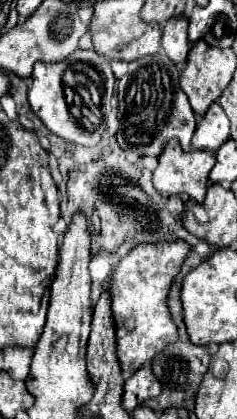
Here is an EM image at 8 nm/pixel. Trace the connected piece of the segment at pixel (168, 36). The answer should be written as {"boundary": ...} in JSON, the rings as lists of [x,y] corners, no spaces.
{"boundary":[[[173,18],[163,26],[163,38],[161,48],[173,60],[173,64],[183,64],[189,54],[189,40],[187,40],[187,20],[185,18]]]}

